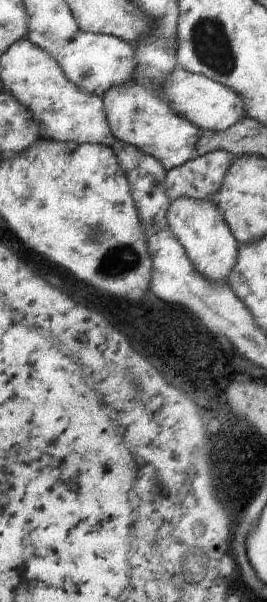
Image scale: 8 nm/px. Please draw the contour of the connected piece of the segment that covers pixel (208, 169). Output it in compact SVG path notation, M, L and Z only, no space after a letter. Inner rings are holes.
M214 151L170 169L164 182L165 193L171 201L181 196L212 200L234 157L226 151Z

